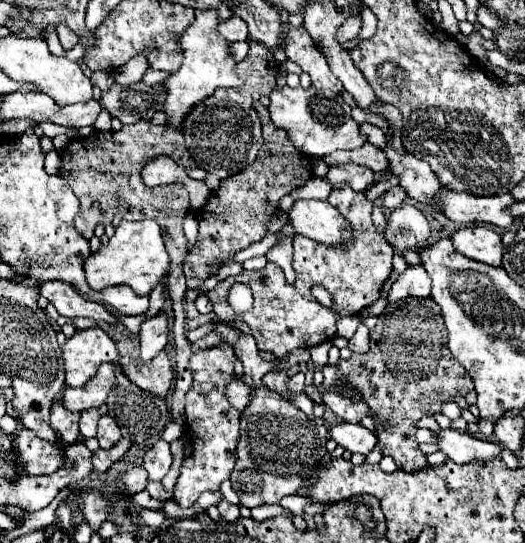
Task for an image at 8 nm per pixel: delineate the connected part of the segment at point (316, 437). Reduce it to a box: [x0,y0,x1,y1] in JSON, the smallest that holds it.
[214,324,330,508]

